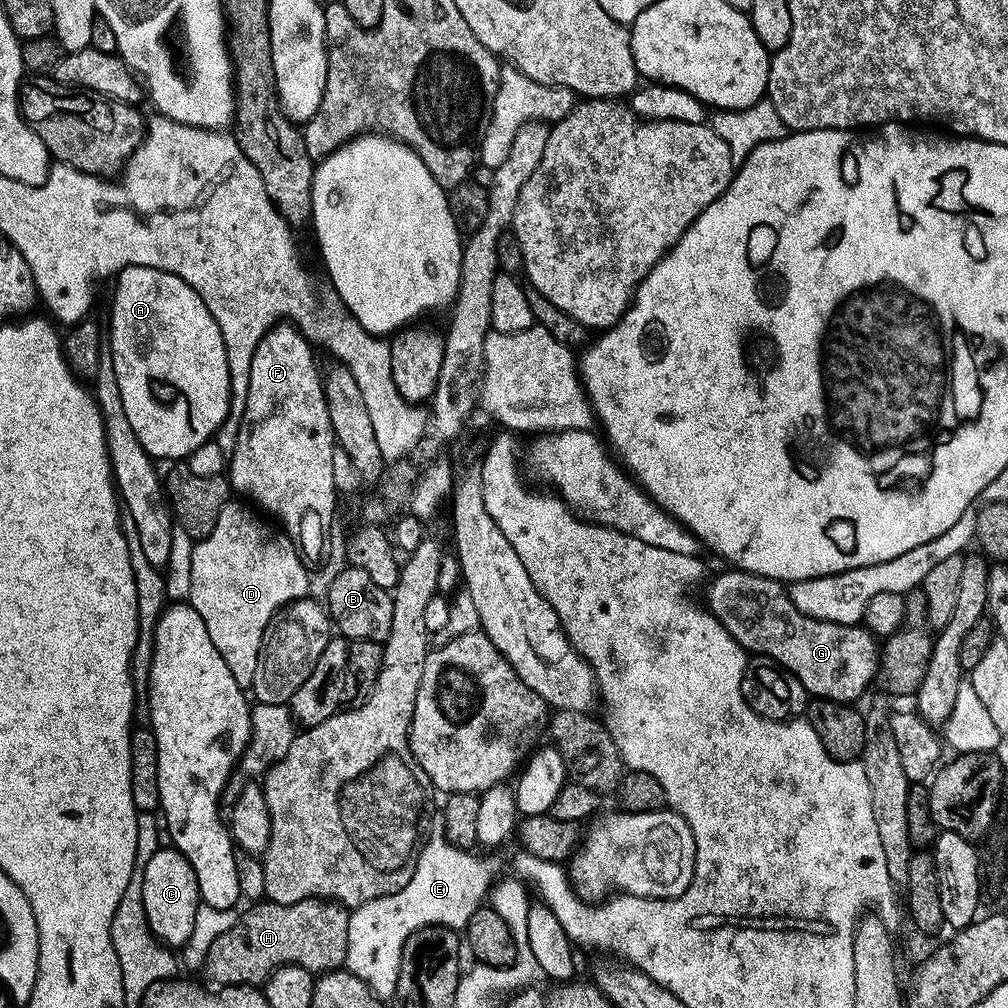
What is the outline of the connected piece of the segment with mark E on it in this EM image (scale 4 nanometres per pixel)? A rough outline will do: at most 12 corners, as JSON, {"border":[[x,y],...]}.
{"border":[[443,815],[416,869],[348,920],[347,971],[395,997],[404,943],[467,929],[484,864],[448,842]]}

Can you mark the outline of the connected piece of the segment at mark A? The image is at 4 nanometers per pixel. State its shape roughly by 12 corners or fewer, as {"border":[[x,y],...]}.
{"border":[[173,272],[115,277],[126,417],[160,462],[219,433],[222,330]]}

